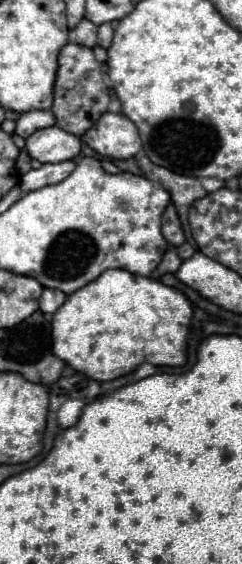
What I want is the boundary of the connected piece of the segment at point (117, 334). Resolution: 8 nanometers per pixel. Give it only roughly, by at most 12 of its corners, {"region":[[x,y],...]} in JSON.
{"region":[[104,271],[52,319],[52,349],[112,381],[186,363],[192,305]]}

